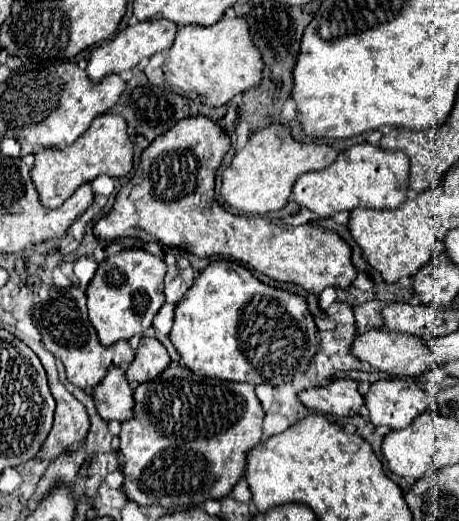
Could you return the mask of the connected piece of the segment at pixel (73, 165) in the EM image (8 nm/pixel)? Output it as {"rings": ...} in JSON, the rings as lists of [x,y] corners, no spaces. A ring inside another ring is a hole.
{"rings":[[[117,113],[99,115],[91,127],[69,147],[65,149],[45,149],[35,155],[35,165],[31,169],[33,183],[39,191],[41,203],[49,209],[59,207],[67,201],[79,185],[91,183],[99,175],[125,177],[133,169],[133,143],[127,135],[127,123]]]}

